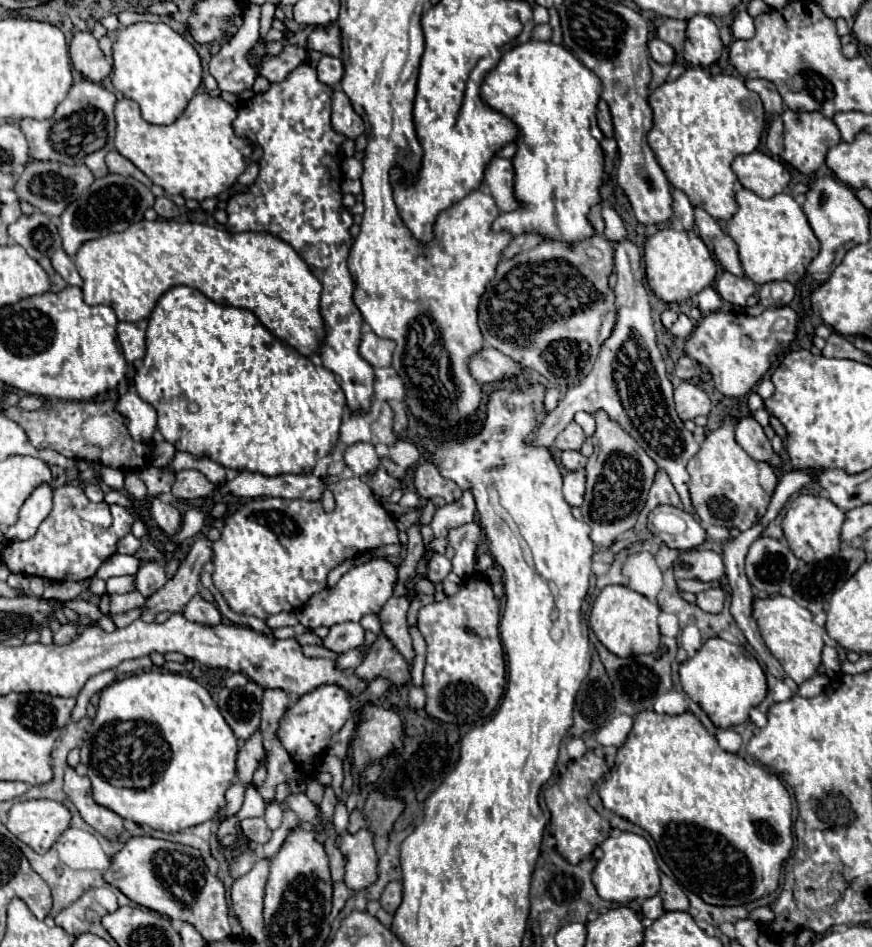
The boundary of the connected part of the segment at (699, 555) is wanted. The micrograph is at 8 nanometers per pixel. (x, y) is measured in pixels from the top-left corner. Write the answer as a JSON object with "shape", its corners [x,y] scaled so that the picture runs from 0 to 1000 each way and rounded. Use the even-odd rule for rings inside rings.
{"shape":[[[818,581],[781,583],[772,596],[774,610],[795,610],[804,615],[820,615],[831,606],[829,591]]]}

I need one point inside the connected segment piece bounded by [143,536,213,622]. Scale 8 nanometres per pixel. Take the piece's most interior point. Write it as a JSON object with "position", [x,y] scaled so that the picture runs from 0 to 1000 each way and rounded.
{"position":[198,629]}

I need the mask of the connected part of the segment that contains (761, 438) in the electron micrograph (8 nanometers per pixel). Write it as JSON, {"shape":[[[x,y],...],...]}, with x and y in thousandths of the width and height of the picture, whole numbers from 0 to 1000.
{"shape":[[[850,441],[843,456],[845,469],[868,488],[880,488],[886,494],[898,494],[898,486],[886,477],[882,463],[866,441]]]}

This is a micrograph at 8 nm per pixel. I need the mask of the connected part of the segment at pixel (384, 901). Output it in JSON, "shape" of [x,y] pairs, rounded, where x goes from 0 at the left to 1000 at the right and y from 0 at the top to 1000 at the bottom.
{"shape":[[[458,929],[446,931],[446,933],[442,936],[437,948],[435,948],[437,957],[439,957],[444,963],[451,965],[451,963],[458,959],[458,955],[460,955],[460,942],[462,942],[462,936],[460,936]]]}

